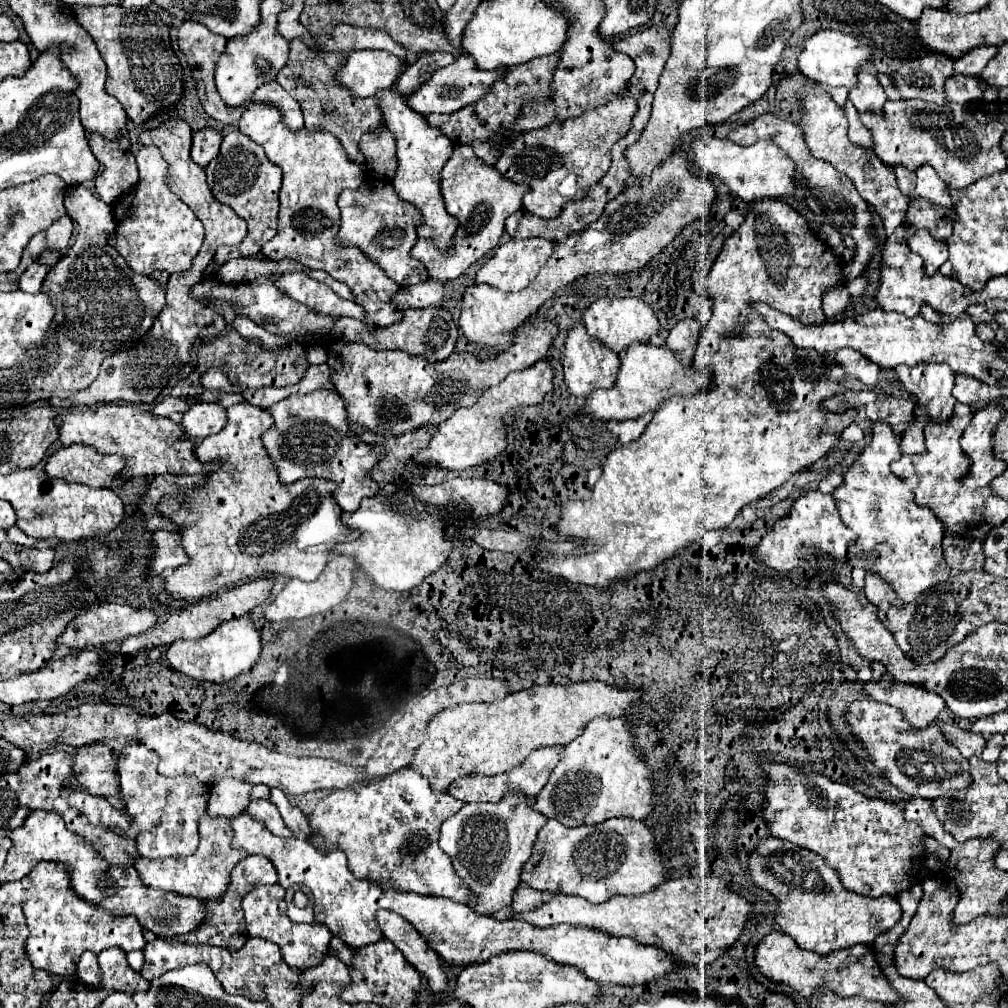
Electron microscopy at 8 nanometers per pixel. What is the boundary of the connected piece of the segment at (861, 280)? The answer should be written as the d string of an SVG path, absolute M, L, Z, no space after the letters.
M863 274L857 276L855 280L849 280L849 282L847 282L847 290L849 290L849 294L851 294L853 298L861 298L863 292L865 292L865 286L867 286L867 278L865 278Z

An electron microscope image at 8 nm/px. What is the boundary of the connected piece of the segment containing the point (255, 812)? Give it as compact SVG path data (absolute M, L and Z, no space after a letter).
M255 800L253 804L249 804L247 812L251 816L255 816L259 822L263 822L275 836L285 836L285 838L293 836L293 832L285 826L285 822L283 822L283 818L281 818L281 814L273 802Z

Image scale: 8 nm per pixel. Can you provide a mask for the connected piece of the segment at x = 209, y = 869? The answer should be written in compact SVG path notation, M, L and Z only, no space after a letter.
M205 814L199 820L199 848L193 856L189 858L179 858L179 860L137 860L135 868L141 876L141 880L149 888L159 888L159 890L169 890L177 892L183 896L193 896L199 900L221 900L221 896L227 892L229 886L229 874L237 866L239 860L249 856L245 850L235 850L231 848L231 830L229 830L229 820L227 818L211 818Z

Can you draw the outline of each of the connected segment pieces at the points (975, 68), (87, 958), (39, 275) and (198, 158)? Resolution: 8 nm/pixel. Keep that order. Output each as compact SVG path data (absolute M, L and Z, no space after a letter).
M977 48L977 50L971 50L969 54L961 56L955 64L955 70L961 74L977 76L985 68L987 60L989 60L989 48Z
M85 951L85 956L80 957L76 975L85 984L99 986L99 964L93 952Z
M33 262L33 264L23 272L23 276L19 278L19 290L29 292L29 294L39 292L39 290L41 290L41 284L43 284L43 280L45 280L45 276L47 276L47 272L49 272L47 266L43 266L43 264L39 264L39 262Z
M203 128L193 134L193 144L191 144L191 160L205 168L217 154L221 146L223 134L217 128Z

